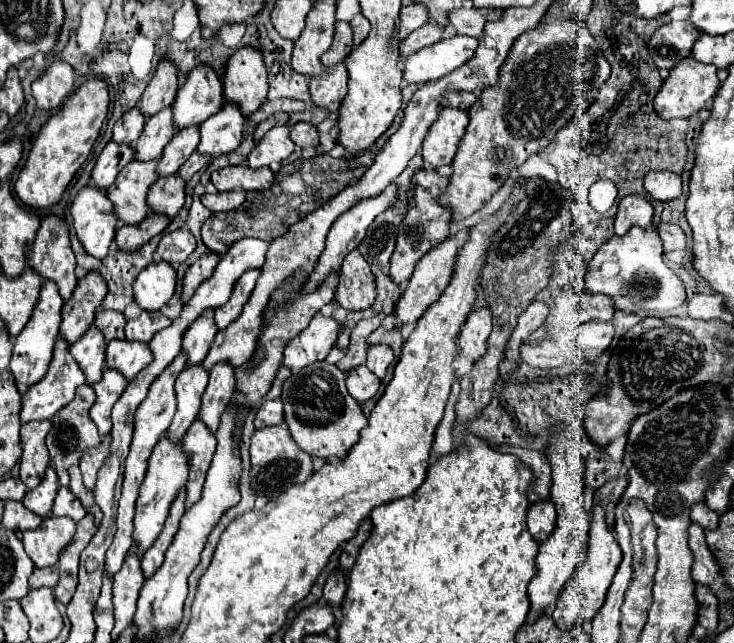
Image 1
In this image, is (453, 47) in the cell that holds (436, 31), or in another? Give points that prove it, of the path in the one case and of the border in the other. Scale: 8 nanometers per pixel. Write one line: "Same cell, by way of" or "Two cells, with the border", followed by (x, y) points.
Two cells, with the border (402, 62), (411, 53), (443, 40)

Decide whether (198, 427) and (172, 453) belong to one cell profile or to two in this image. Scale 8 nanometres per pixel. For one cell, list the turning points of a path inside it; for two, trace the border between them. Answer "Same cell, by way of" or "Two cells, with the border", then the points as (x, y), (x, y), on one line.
Two cells, with the border (181, 444), (184, 454), (186, 454), (186, 456), (188, 457), (189, 468), (189, 478), (187, 479), (185, 489)

